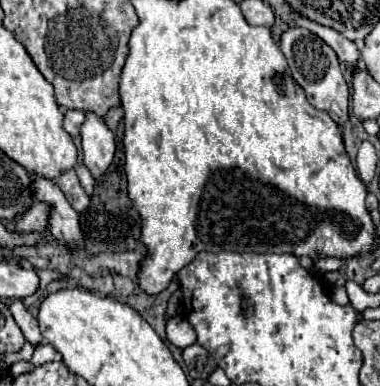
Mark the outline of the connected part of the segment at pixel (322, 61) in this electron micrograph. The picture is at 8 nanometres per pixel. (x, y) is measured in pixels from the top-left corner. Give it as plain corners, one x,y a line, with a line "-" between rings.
289,27
287,31
281,33
279,39
279,47
283,51
283,55
289,61
289,69
293,79
303,87
307,101
315,107
315,109
323,109
331,115
331,119
335,119
337,125
343,125
349,119
349,87
347,81
341,73
341,65
337,61
335,51
317,35
313,35
309,29
303,27

